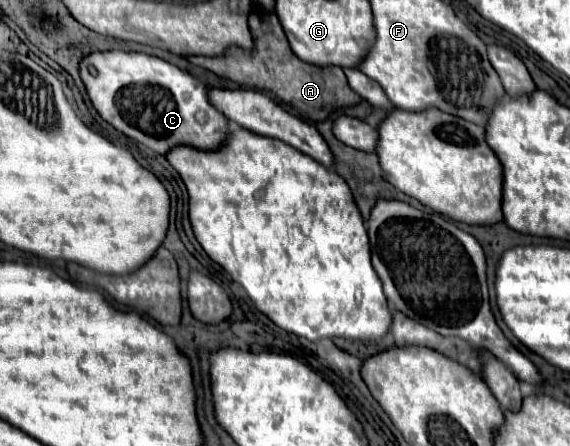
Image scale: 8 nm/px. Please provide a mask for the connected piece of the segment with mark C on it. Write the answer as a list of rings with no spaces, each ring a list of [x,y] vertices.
[[[132,51],[90,53],[80,61],[78,71],[98,115],[126,137],[160,155],[176,145],[216,149],[226,141],[226,117],[210,105],[204,83],[160,57]]]

